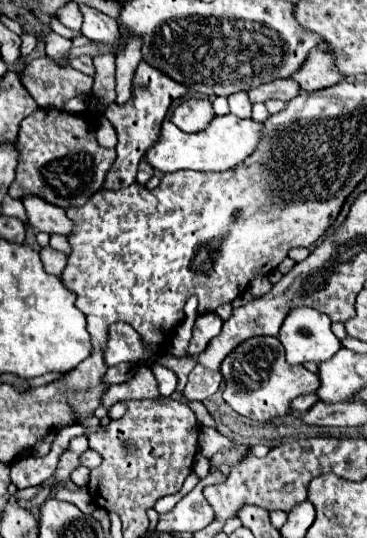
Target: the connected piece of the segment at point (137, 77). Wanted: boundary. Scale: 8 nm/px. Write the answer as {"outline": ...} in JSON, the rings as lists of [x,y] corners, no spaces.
{"outline":[[[142,60],[138,64],[136,74],[134,74],[134,80],[132,80],[132,100],[126,106],[110,104],[108,110],[106,110],[106,118],[116,128],[116,134],[118,134],[118,144],[116,144],[118,158],[112,164],[110,172],[106,174],[106,180],[104,180],[104,188],[106,190],[126,188],[126,186],[130,186],[136,180],[138,164],[144,158],[146,150],[152,146],[152,142],[158,140],[162,120],[166,118],[166,112],[168,112],[170,104],[174,100],[182,98],[186,92],[188,92],[186,86],[178,84],[176,80],[172,80],[164,72],[160,72],[158,68],[150,66],[148,62]]]}

